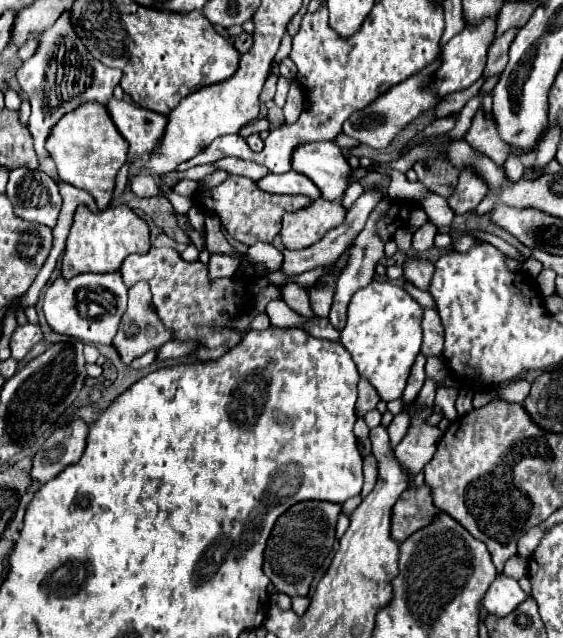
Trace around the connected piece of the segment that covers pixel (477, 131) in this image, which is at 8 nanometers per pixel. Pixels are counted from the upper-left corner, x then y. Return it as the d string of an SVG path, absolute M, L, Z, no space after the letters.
M479 107L479 111L475 113L471 127L463 139L469 141L469 145L473 145L475 149L481 149L481 153L485 153L489 159L497 161L497 165L503 165L511 155L515 157L523 155L523 153L513 153L513 149L509 149L509 145L505 145L501 137L497 137L497 125L493 125L493 115L489 115L487 119L483 107Z

